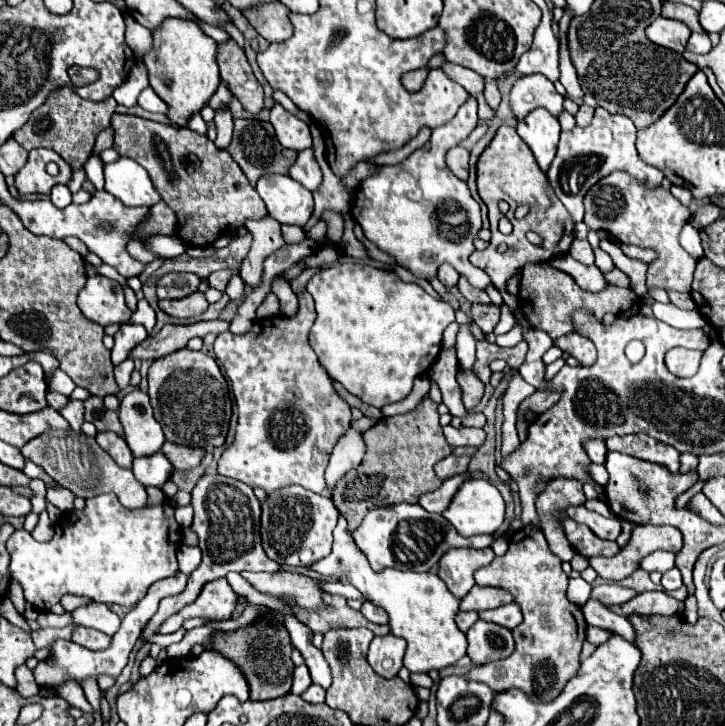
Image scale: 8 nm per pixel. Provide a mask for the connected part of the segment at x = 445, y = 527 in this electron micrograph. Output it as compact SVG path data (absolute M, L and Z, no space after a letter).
M401 503L387 509L375 509L371 511L361 527L353 533L353 539L357 547L367 555L373 571L383 569L401 569L401 571L431 571L443 557L443 553L451 547L473 547L473 549L485 549L491 547L491 543L497 539L497 535L475 535L475 537L461 537L447 519L441 515L431 515L429 511L423 511L419 505Z

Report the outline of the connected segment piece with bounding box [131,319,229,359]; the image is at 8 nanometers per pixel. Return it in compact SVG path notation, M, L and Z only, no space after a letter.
M199 321L191 325L165 325L157 335L147 337L135 351L131 351L133 359L159 359L167 353L179 351L193 337L205 337L207 333L223 333L227 331L227 321Z

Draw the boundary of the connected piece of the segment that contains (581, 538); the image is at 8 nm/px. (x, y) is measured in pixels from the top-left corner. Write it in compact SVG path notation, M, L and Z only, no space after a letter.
M563 521L563 529L565 529L565 535L567 535L569 543L573 545L573 549L587 559L597 557L597 555L611 557L611 555L619 553L619 547L615 541L603 541L603 539L595 537L587 527L583 527L575 521Z

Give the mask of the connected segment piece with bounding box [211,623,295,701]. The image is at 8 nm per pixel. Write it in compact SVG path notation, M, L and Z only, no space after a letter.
M255 623L245 629L237 629L231 633L231 643L227 647L211 647L215 651L221 651L225 657L229 657L233 663L239 665L243 675L249 681L251 687L251 699L265 701L265 699L277 699L291 691L291 677L293 677L293 661L291 661L291 639L285 629L275 631L267 623Z

